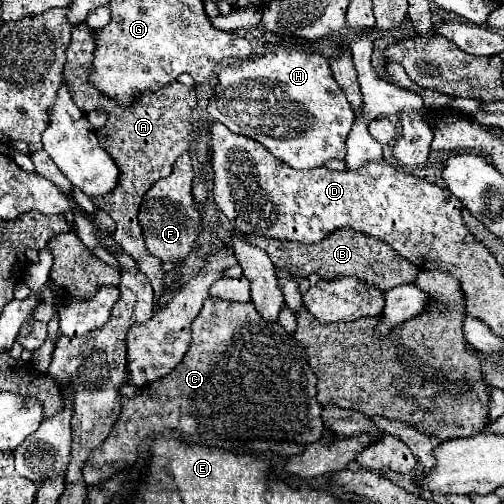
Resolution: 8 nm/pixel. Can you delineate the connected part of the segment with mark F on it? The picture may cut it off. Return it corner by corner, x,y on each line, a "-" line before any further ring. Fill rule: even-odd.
185,153
175,161
173,173
157,181
143,197
143,203
139,209
139,223
143,229
145,245
149,253
159,257
161,261
185,259
193,251
197,237
203,231
201,211
193,205
193,195
191,195
193,177
195,177
193,163
191,163
191,157

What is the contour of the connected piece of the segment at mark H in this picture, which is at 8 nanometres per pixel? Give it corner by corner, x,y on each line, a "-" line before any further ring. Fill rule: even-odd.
275,49
255,59
235,61
217,71
217,85
207,105
213,121
223,123
231,133
259,141
271,155
293,169
313,169
325,165
329,159
345,159
345,141
355,121
355,113
333,79
329,61
319,53
305,53
297,49

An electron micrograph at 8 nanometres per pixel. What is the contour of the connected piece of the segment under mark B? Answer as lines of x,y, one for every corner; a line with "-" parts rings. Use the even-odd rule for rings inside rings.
339,229
313,245
289,243
289,241
267,239
267,237
249,237
249,235
247,235
247,241
251,245
261,247
269,255
275,267
289,269
289,273
293,273
295,277
297,275
307,277
311,273
319,273
321,279
333,279
339,275
355,275
363,279
367,285
401,285
401,283
413,283
419,271
405,257
397,255
395,249
391,249
385,241
369,237
355,229

